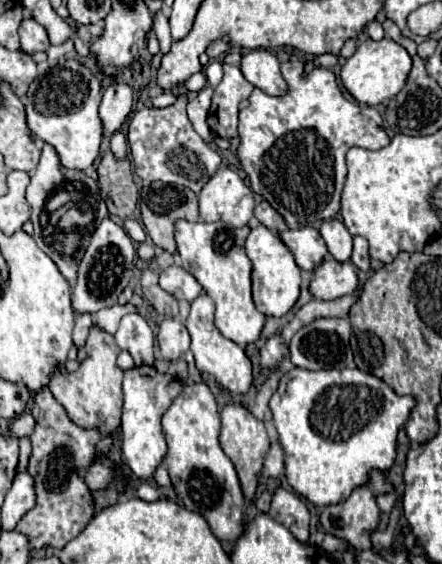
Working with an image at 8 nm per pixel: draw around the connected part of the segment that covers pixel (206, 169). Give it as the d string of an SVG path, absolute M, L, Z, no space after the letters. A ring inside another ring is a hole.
M179 96L173 106L167 108L143 108L139 110L131 122L129 122L129 144L131 144L131 154L133 154L133 166L135 174L143 180L149 182L165 182L165 184L179 184L191 188L195 194L201 192L201 188L207 184L207 180L215 174L215 170L221 164L221 156L201 140L201 136L193 130L189 118L187 118L187 98Z

